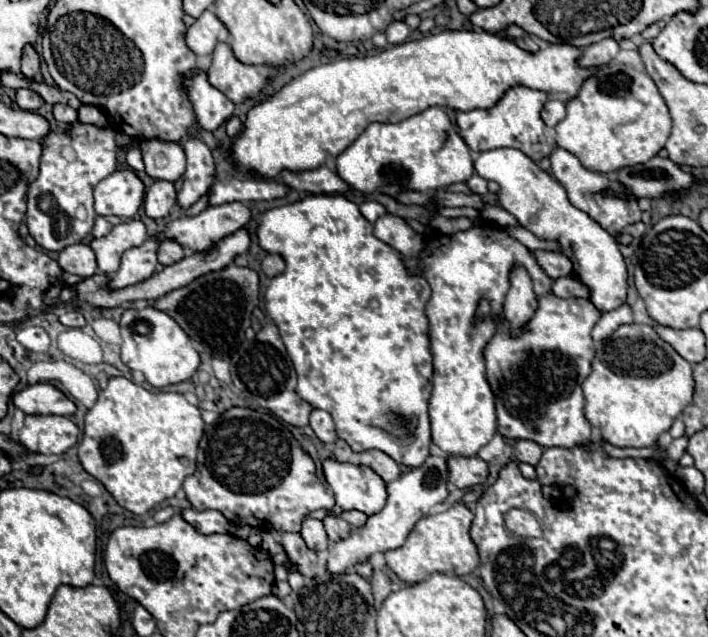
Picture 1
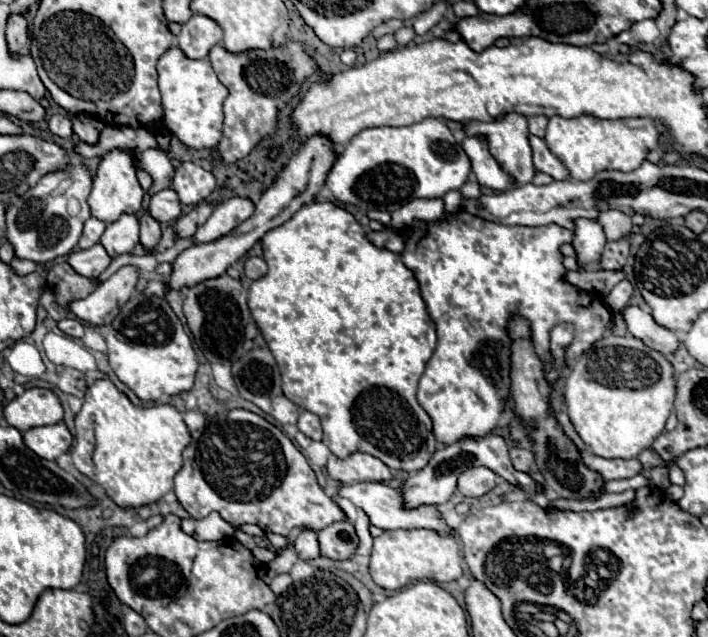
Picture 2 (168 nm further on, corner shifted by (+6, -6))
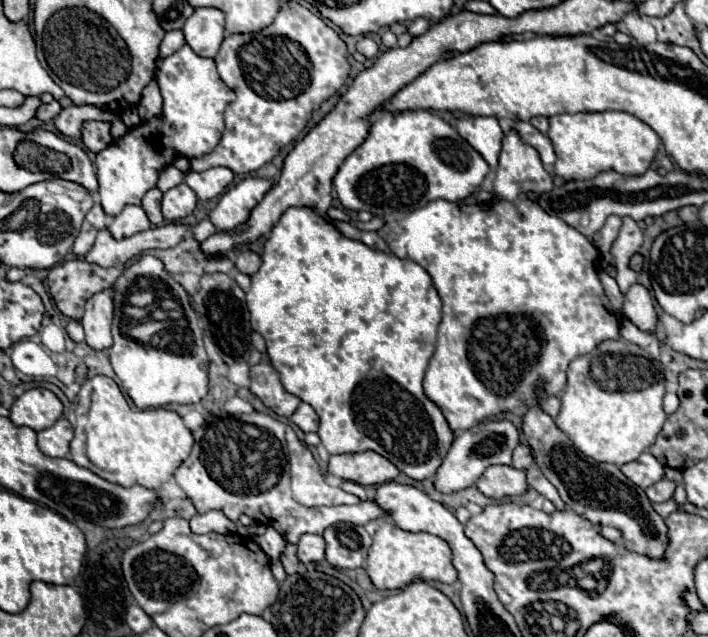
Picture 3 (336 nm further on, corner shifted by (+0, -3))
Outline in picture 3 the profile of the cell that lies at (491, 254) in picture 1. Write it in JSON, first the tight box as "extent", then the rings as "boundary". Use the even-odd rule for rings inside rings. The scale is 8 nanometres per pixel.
{"extent":[379,198,619,430],"boundary":[[[523,198],[521,202],[507,202],[507,200],[495,200],[491,204],[463,204],[463,202],[447,202],[447,200],[433,200],[427,206],[411,212],[407,218],[399,222],[387,222],[381,230],[379,236],[385,238],[389,244],[391,252],[397,258],[409,258],[423,266],[429,276],[433,278],[435,290],[439,292],[439,298],[443,302],[443,320],[439,324],[439,334],[437,334],[437,346],[435,354],[429,360],[425,378],[423,378],[423,390],[427,398],[437,404],[449,424],[451,430],[469,430],[477,422],[487,420],[491,416],[499,416],[503,412],[511,412],[517,406],[525,406],[535,398],[535,384],[539,378],[545,380],[545,392],[549,396],[555,396],[561,388],[567,384],[567,366],[571,360],[577,356],[583,356],[585,352],[591,352],[599,342],[609,340],[609,338],[619,338],[619,316],[617,312],[611,310],[611,304],[603,292],[603,286],[597,278],[597,254],[599,250],[593,246],[593,242],[577,232],[573,226],[565,224],[557,216],[549,216],[543,208],[539,208],[535,202],[529,198]]]}

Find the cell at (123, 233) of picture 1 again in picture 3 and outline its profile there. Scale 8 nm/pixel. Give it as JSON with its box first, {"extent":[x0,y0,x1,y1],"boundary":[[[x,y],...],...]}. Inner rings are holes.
{"extent":[107,206,151,240],"boundary":[[[125,206],[123,212],[113,218],[113,224],[107,230],[115,240],[121,240],[149,228],[151,228],[151,222],[145,216],[145,210],[141,206]]]}

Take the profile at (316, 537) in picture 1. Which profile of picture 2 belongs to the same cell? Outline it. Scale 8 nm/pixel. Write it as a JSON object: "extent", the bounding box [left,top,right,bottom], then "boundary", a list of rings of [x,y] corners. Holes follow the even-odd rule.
{"extent":[295,531,319,561],"boundary":[[[301,531],[295,539],[295,551],[299,555],[299,559],[309,561],[309,559],[317,559],[319,557],[319,541],[317,541],[317,533],[313,531]]]}

